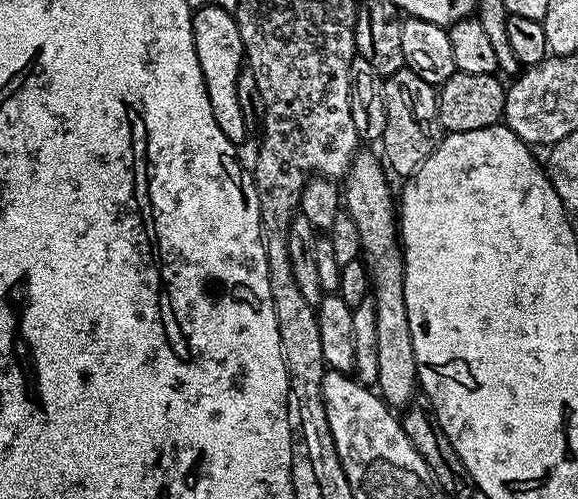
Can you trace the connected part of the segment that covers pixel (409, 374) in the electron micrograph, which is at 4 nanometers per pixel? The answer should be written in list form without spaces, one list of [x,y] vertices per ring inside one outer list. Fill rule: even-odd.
[[[359,152],[353,157],[349,172],[343,179],[343,206],[355,220],[355,224],[359,224],[363,261],[369,267],[371,301],[375,308],[375,336],[378,337],[379,343],[379,372],[375,390],[391,408],[405,408],[414,401],[413,393],[418,393],[419,390],[417,361],[415,344],[411,344],[411,324],[407,324],[407,304],[403,300],[405,260],[399,241],[399,214],[395,209],[395,190],[393,194],[392,188],[389,187],[390,175],[382,159],[378,155],[377,158],[365,152]]]

